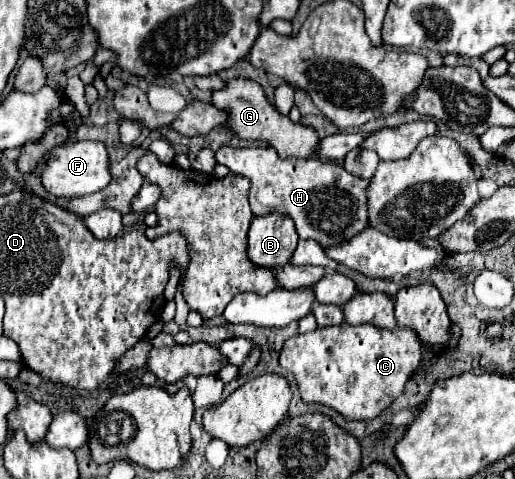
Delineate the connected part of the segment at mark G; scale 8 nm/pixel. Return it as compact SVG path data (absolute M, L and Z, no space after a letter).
M236 78L230 80L226 88L222 90L214 90L212 94L212 102L216 108L224 110L228 114L226 118L226 126L244 140L264 140L268 142L272 148L276 148L276 152L282 158L294 156L294 158L310 158L312 154L312 142L316 142L318 134L304 124L294 124L288 116L282 116L266 98L262 86L254 80L248 78Z

